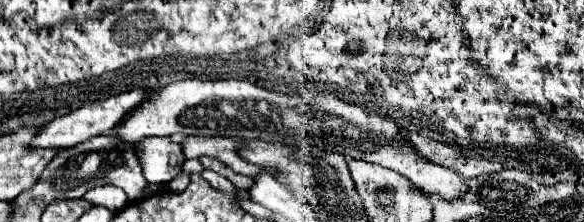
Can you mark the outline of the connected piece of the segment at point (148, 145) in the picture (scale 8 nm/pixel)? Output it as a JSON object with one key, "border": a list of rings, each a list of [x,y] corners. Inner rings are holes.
{"border":[[[145,138],[137,142],[137,156],[141,156],[141,170],[147,182],[151,184],[167,184],[179,174],[183,154],[181,146],[171,138]]]}

